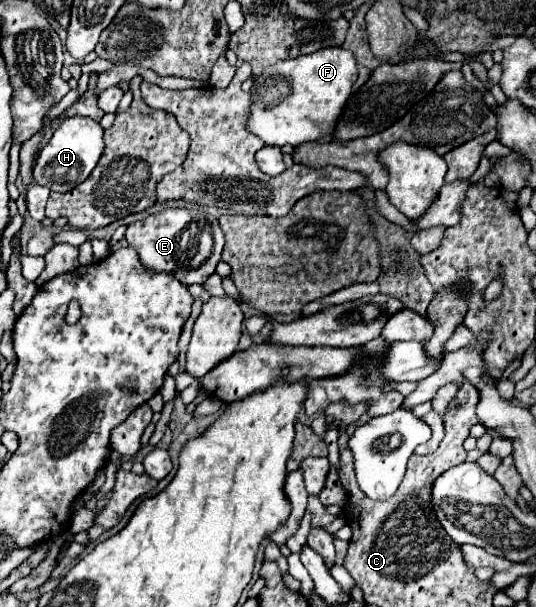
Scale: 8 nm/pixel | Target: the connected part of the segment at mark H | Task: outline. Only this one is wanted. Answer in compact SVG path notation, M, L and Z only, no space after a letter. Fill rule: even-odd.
M66 117L60 127L54 131L50 143L42 149L38 157L38 165L34 167L34 179L48 187L50 191L60 191L66 193L68 189L74 189L78 183L86 181L86 177L92 173L96 167L102 151L104 151L104 129L100 123L96 123L90 117Z

